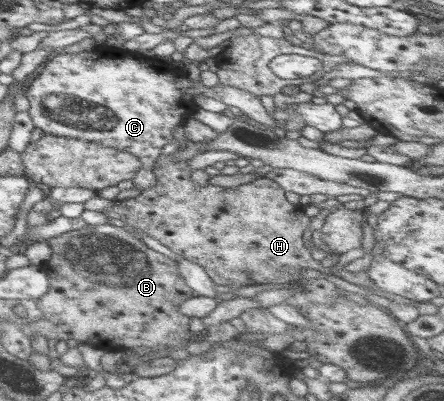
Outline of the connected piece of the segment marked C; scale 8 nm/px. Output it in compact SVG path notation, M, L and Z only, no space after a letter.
M61 51L54 58L47 59L44 67L31 84L23 91L28 99L29 110L26 112L32 120L32 125L45 134L56 136L59 133L65 138L76 138L85 142L95 143L102 147L133 155L140 162L137 176L131 178L135 189L144 191L155 185L157 179L152 174L153 164L160 157L161 148L173 142L173 132L182 122L190 118L195 111L195 97L209 97L223 103L227 108L234 110L256 123L271 127L277 122L267 115L258 97L246 91L231 86L205 87L201 82L193 82L185 75L183 69L169 65L167 60L136 59L131 57L111 57L107 51L99 53L90 51L67 53Z

